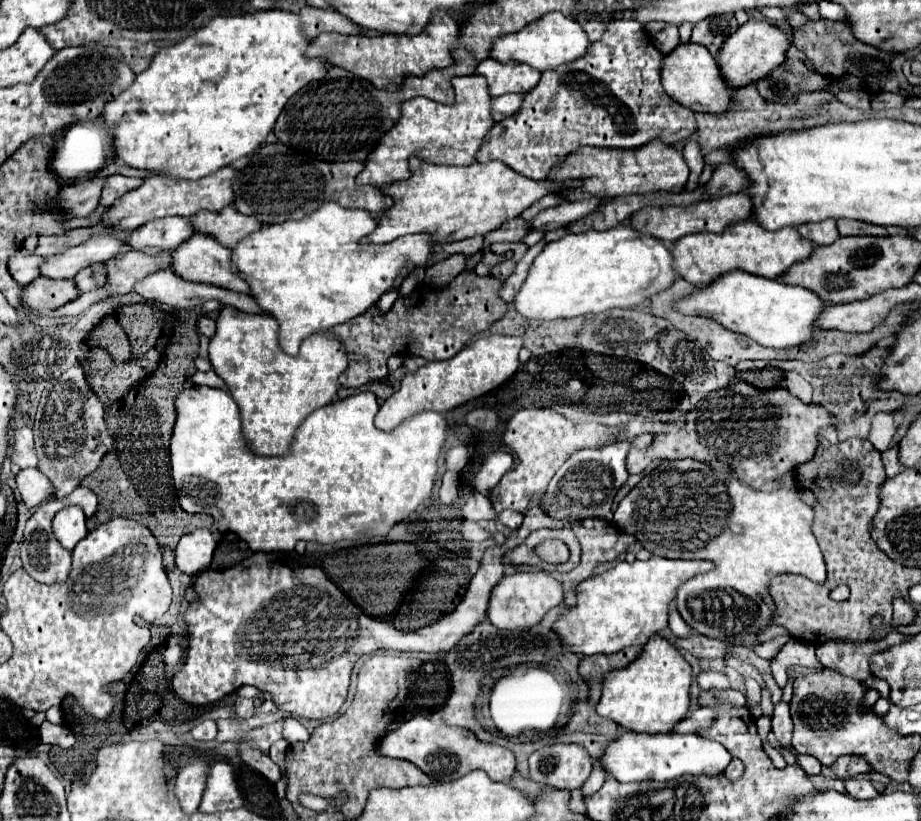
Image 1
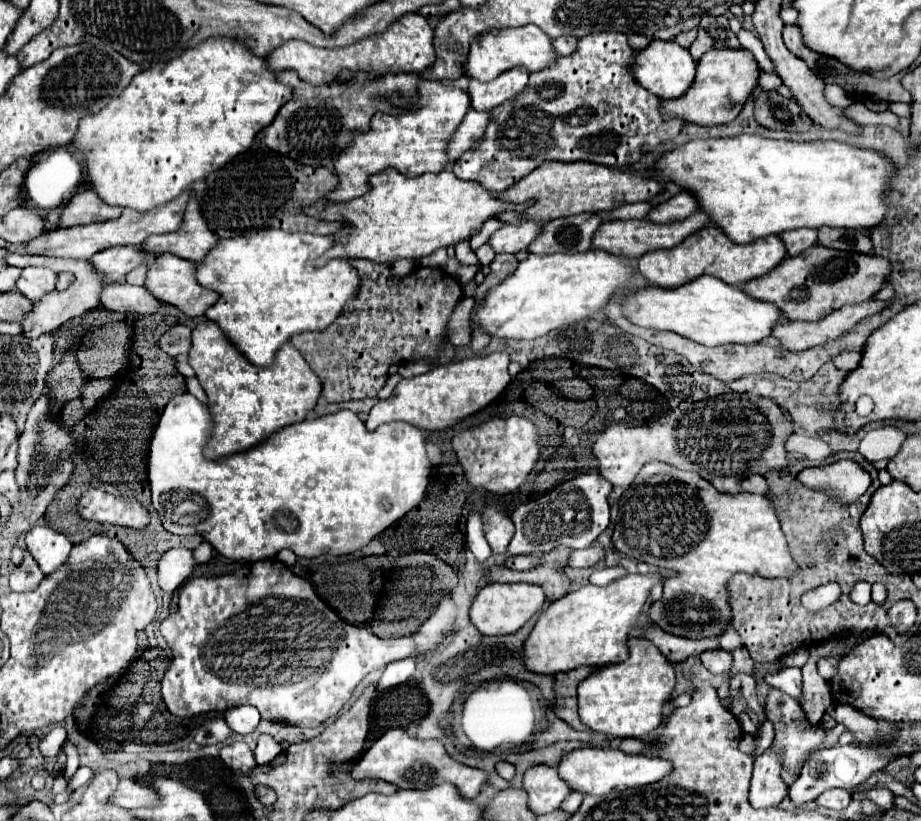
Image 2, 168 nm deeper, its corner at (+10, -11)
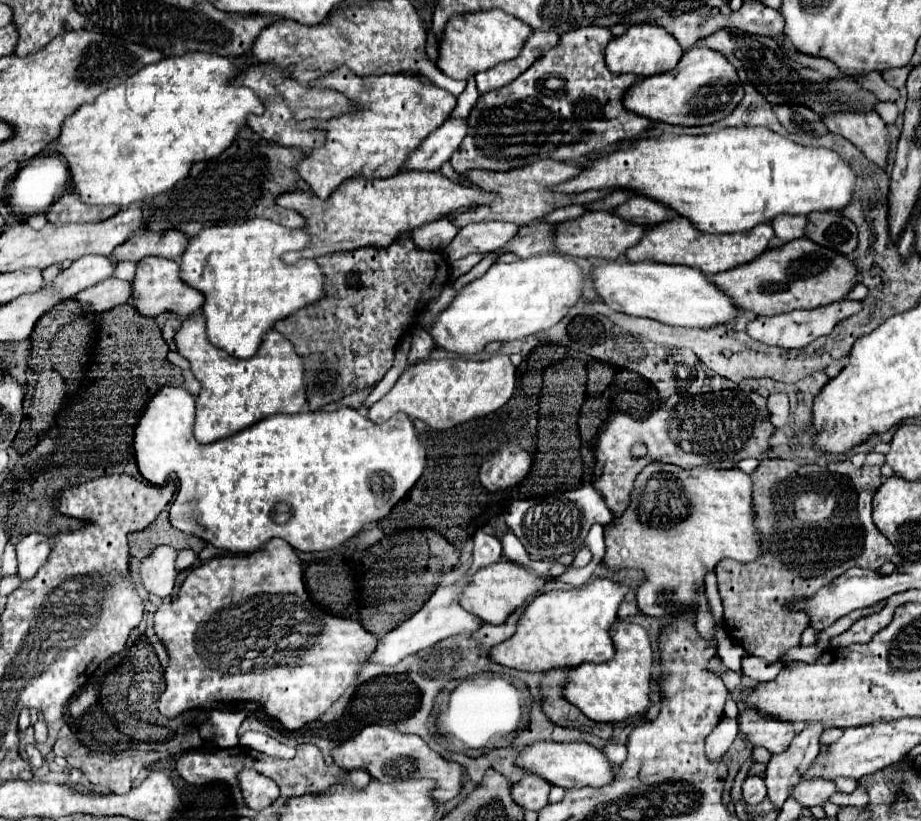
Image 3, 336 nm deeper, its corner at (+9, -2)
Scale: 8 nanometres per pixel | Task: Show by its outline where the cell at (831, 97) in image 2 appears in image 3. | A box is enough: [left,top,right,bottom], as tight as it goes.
[875,102,899,124]

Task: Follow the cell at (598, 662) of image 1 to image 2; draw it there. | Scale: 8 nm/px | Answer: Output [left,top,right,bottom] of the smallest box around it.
[554,666,592,730]

